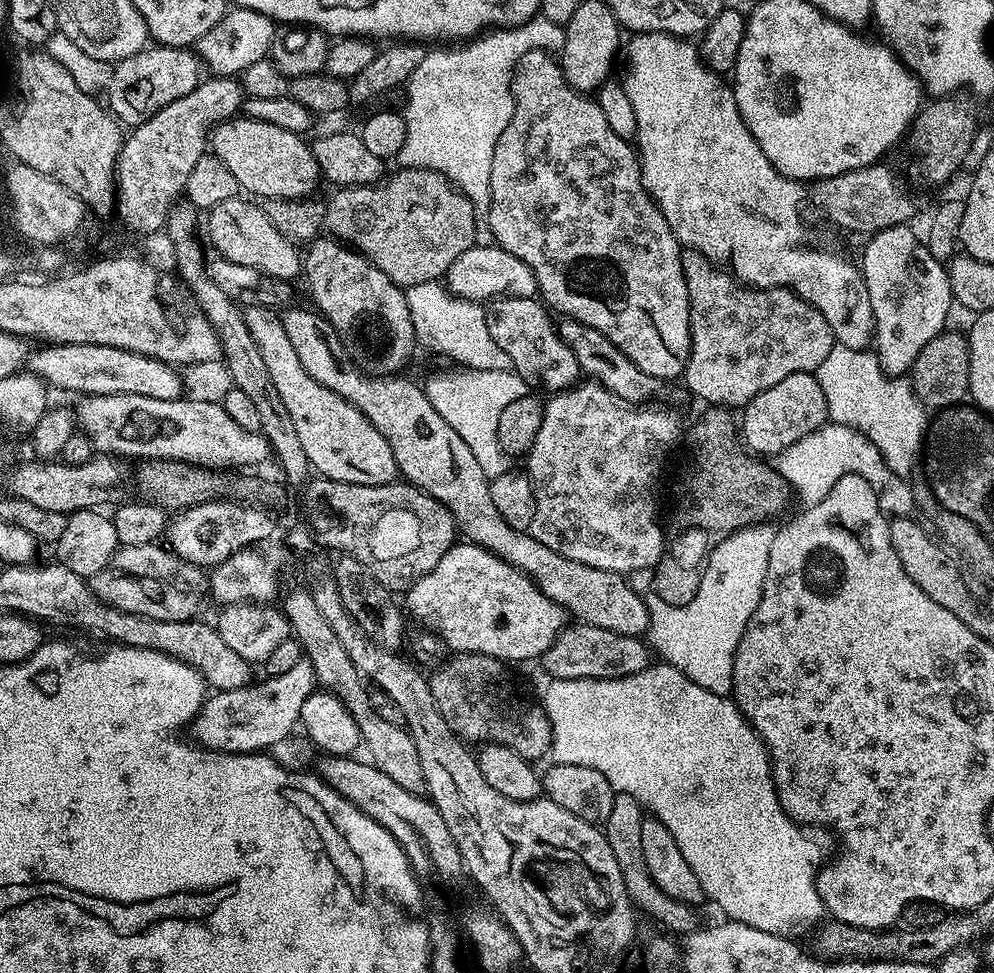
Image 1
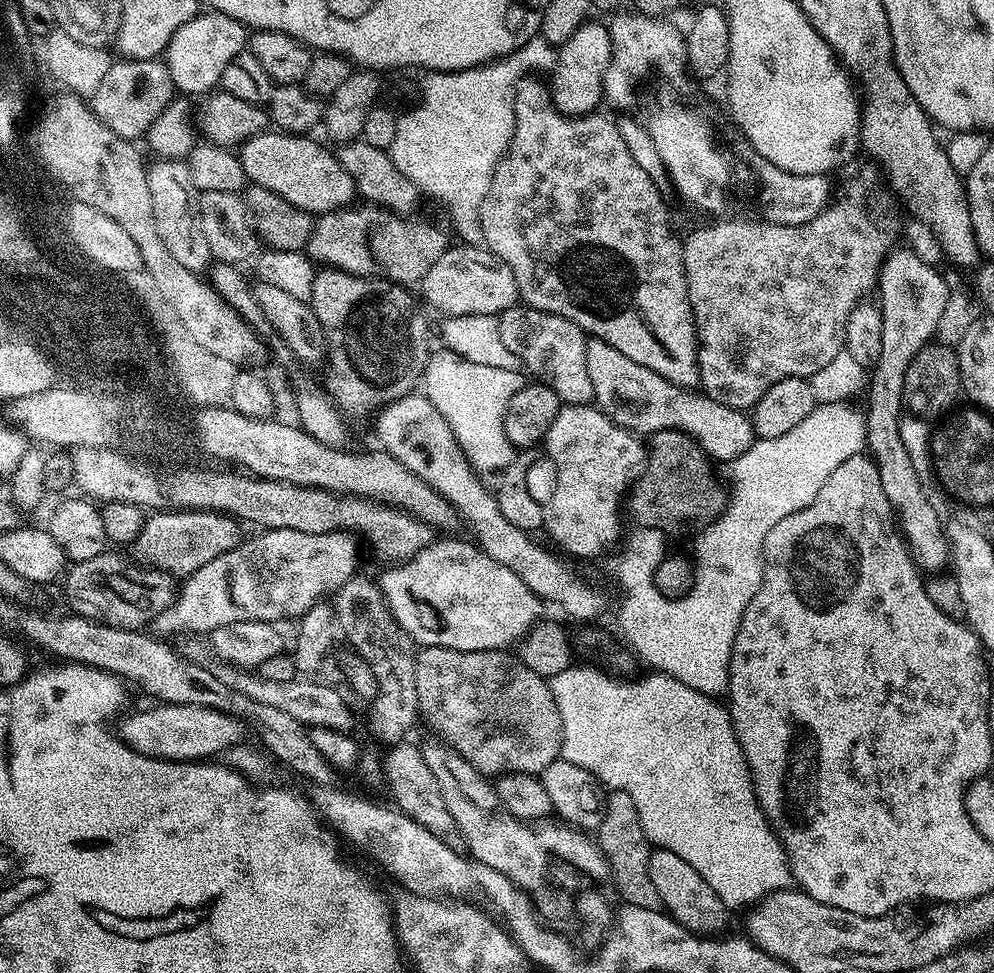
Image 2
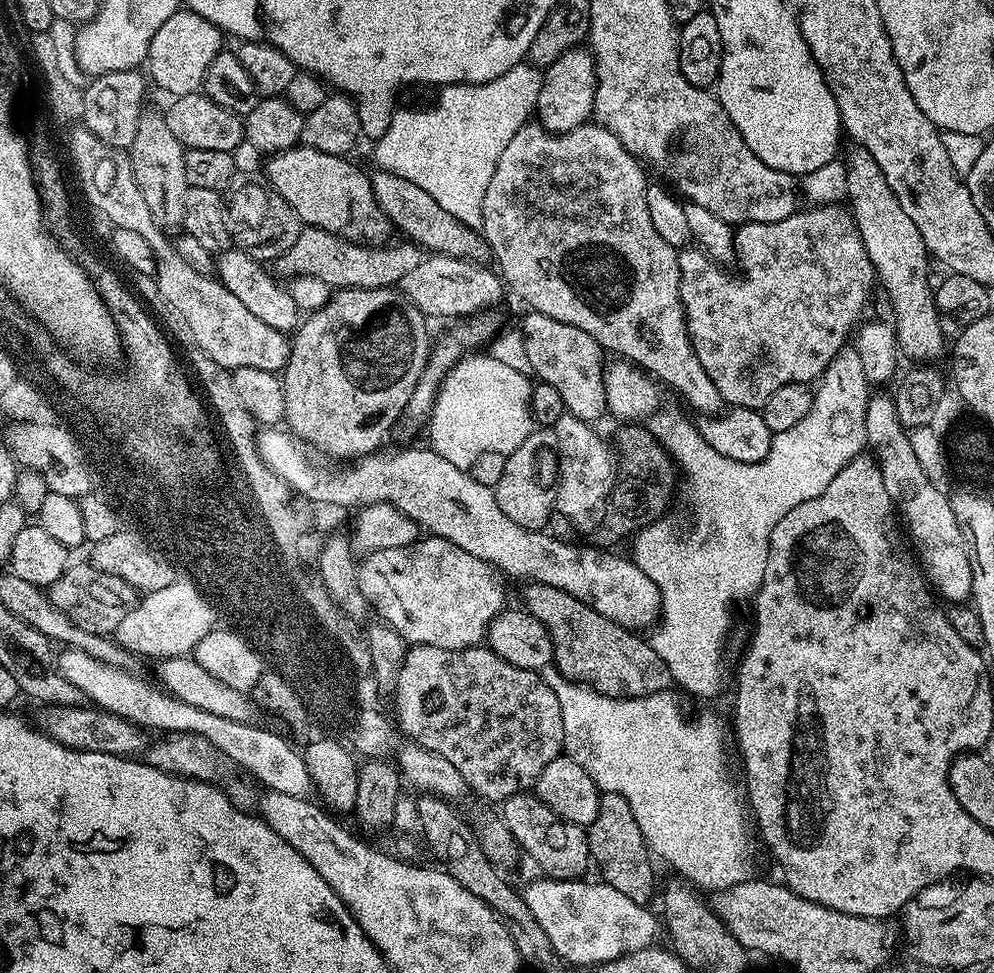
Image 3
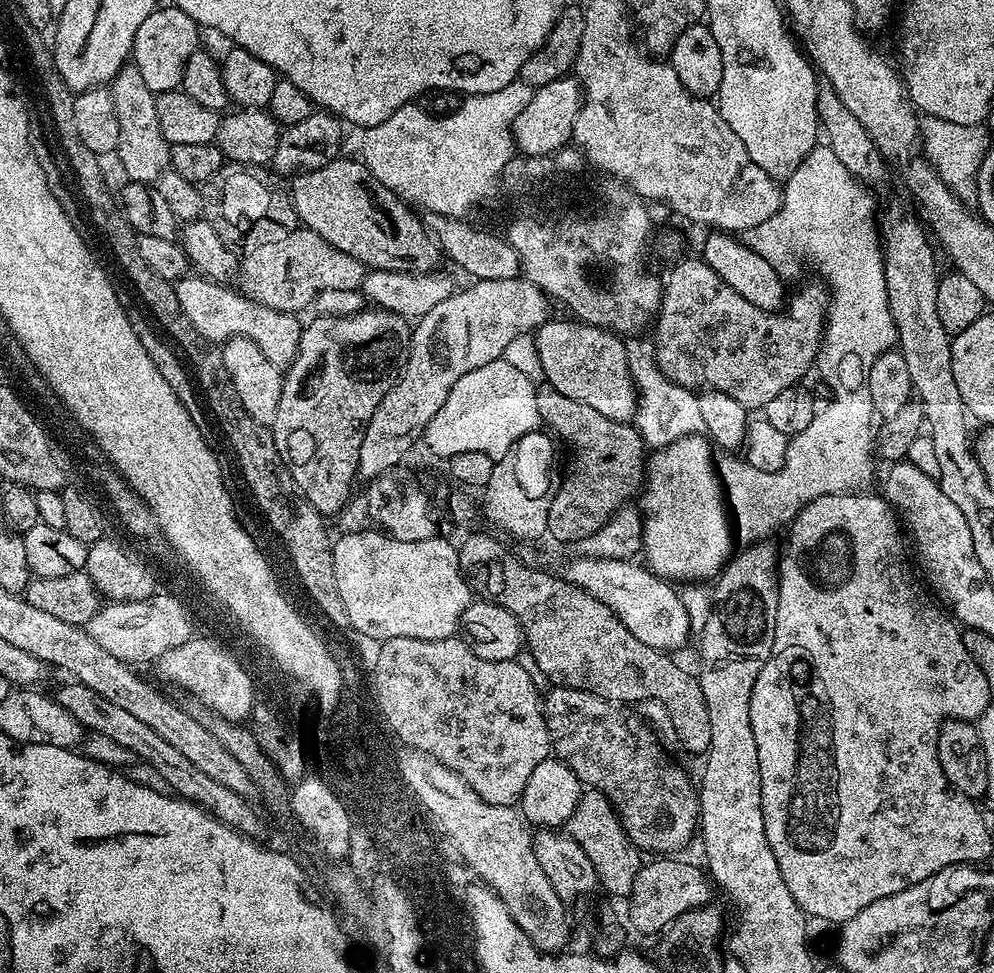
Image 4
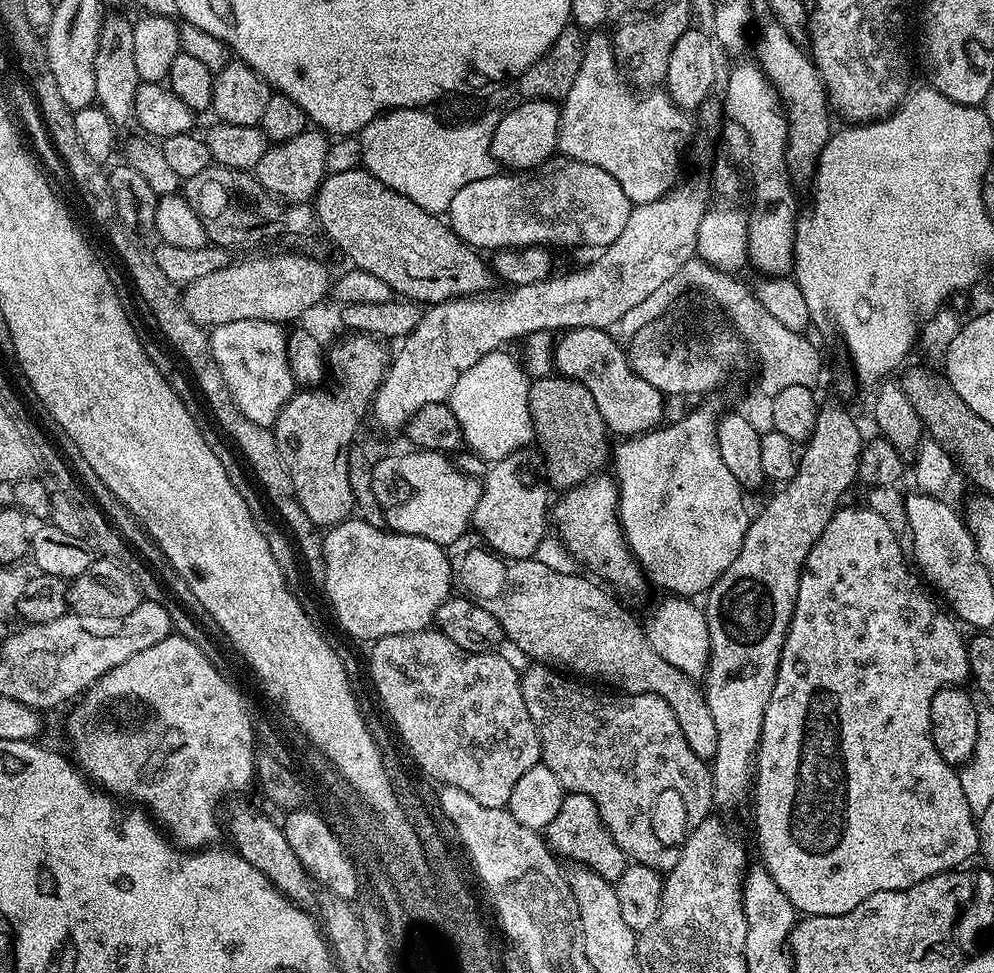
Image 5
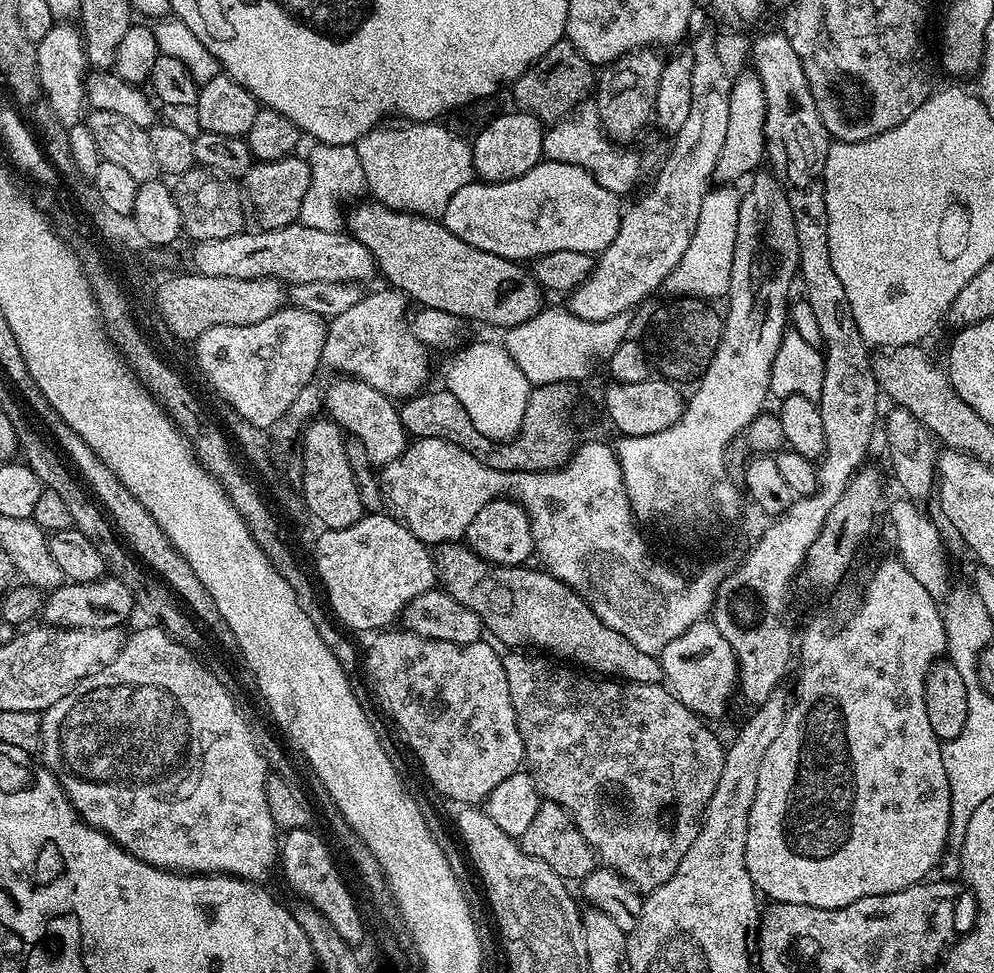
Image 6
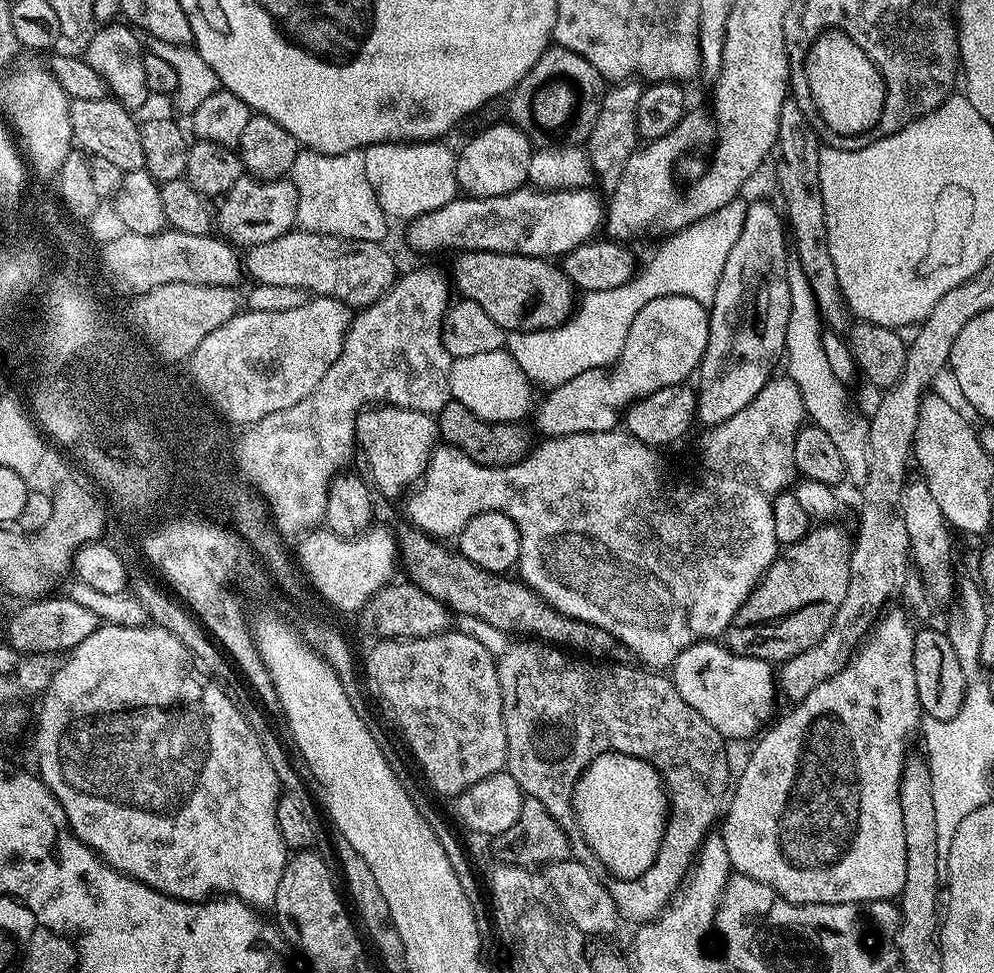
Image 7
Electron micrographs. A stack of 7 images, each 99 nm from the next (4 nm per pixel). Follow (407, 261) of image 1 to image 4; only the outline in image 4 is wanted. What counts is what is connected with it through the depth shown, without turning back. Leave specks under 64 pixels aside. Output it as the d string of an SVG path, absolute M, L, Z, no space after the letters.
M303 226L296 227L286 238L278 242L269 242L267 246L258 246L258 250L243 253L238 264L238 288L245 296L252 297L254 302L262 306L270 306L270 310L279 312L303 313L303 308L313 303L322 290L357 290L363 285L366 269L350 254L342 254L330 242L326 242L314 230Z

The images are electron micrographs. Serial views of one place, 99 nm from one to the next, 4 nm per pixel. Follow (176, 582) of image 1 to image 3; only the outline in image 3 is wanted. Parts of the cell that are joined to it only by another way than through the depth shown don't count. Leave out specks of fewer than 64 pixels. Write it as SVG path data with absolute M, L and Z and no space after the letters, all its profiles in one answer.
M91 562L73 563L62 574L62 578L58 578L58 582L51 584L46 591L55 608L62 610L62 614L66 614L74 626L87 632L92 628L108 628L115 633L118 622L126 618L138 599L136 588L130 586L130 582L98 570Z

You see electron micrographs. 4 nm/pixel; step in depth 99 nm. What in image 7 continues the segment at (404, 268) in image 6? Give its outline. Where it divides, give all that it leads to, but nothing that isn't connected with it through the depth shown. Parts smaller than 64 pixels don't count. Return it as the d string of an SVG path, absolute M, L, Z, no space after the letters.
M460 252L457 260L452 264L450 280L461 293L463 299L473 300L502 326L505 333L524 329L525 331L538 331L543 328L557 327L567 322L573 316L577 307L578 292L572 287L570 278L565 274L563 267L554 265L547 259L539 256L511 256L501 252Z

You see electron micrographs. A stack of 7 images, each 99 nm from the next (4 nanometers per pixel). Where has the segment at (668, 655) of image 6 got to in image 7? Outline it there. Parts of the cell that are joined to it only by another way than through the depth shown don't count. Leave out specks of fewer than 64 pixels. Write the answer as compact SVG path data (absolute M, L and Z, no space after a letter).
M701 640L682 650L672 664L670 679L686 703L694 706L728 742L751 741L769 723L772 703L778 700L778 676L769 661L733 652L723 643L712 640Z

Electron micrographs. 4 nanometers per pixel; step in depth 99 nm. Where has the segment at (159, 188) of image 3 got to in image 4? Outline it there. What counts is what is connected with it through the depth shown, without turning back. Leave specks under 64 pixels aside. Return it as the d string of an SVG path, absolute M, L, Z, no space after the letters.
M125 66L120 69L116 77L110 82L114 114L118 118L118 146L115 159L120 159L124 172L129 181L138 184L155 185L163 172L169 171L168 153L170 145L162 134L162 126L158 126L157 93L146 86L142 74L134 66Z

